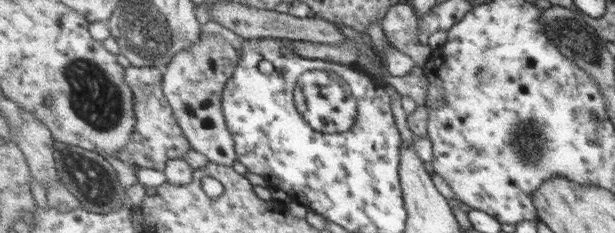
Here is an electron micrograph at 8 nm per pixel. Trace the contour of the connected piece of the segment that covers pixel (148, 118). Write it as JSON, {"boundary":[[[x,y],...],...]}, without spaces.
{"boundary":[[[130,66],[126,68],[126,81],[133,91],[133,97],[135,97],[133,111],[137,114],[134,135],[131,136],[133,141],[125,145],[121,151],[115,151],[111,156],[138,167],[164,171],[169,162],[183,159],[185,153],[192,148],[164,94],[164,74],[156,66]]]}

